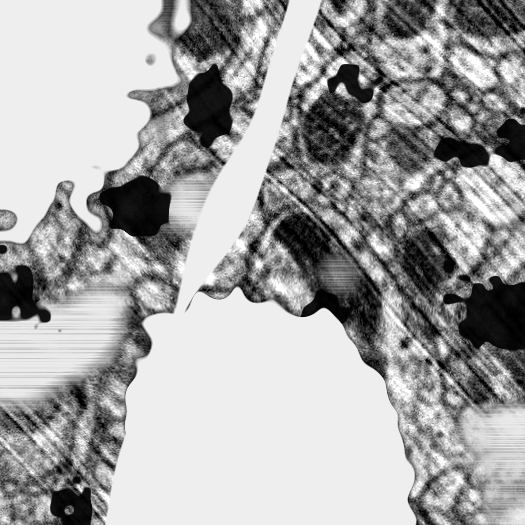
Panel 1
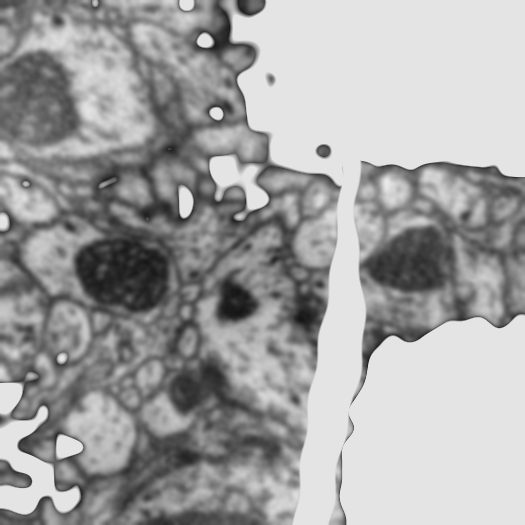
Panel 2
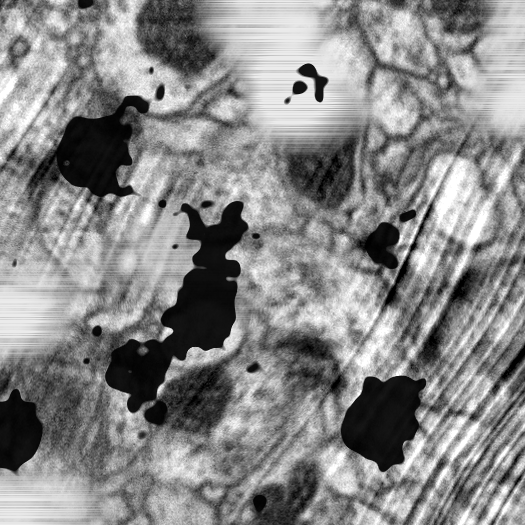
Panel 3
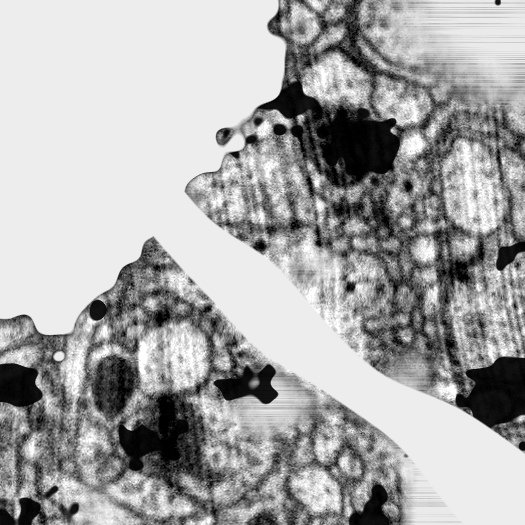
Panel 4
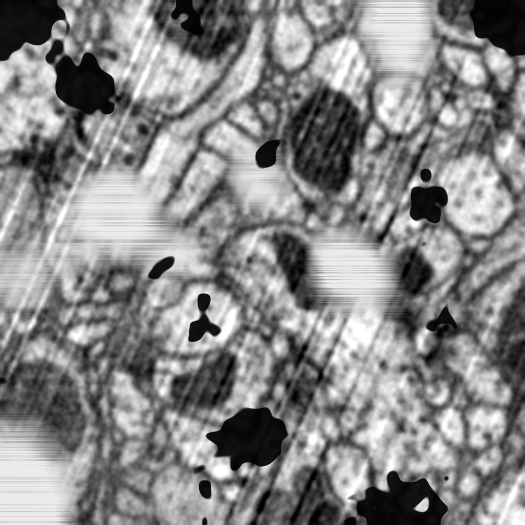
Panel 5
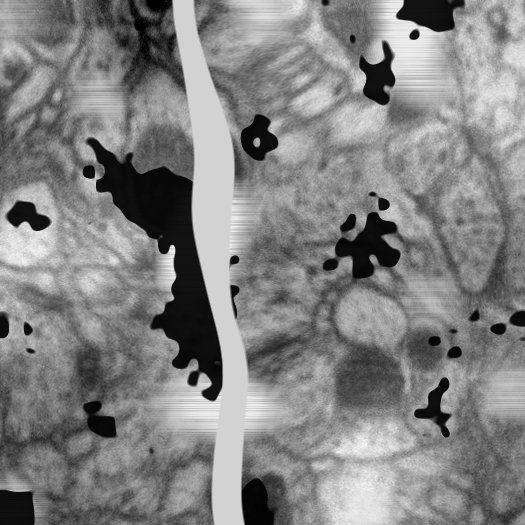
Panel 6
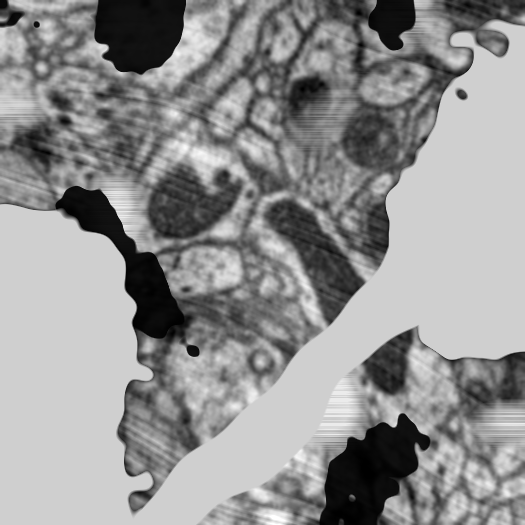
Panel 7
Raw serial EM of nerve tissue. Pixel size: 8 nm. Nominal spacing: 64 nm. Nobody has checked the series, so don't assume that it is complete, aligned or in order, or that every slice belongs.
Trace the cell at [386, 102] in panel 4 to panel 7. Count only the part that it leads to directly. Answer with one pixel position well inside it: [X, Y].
[392, 85]

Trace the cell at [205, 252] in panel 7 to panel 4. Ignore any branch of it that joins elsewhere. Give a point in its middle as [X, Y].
[173, 358]

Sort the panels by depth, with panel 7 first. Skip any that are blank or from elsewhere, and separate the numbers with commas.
7, 1, 5, 2, 3, 6, 4

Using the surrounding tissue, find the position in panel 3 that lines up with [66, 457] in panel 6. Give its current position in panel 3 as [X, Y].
[433, 429]

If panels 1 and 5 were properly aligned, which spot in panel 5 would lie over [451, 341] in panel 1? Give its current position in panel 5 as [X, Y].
[433, 338]

